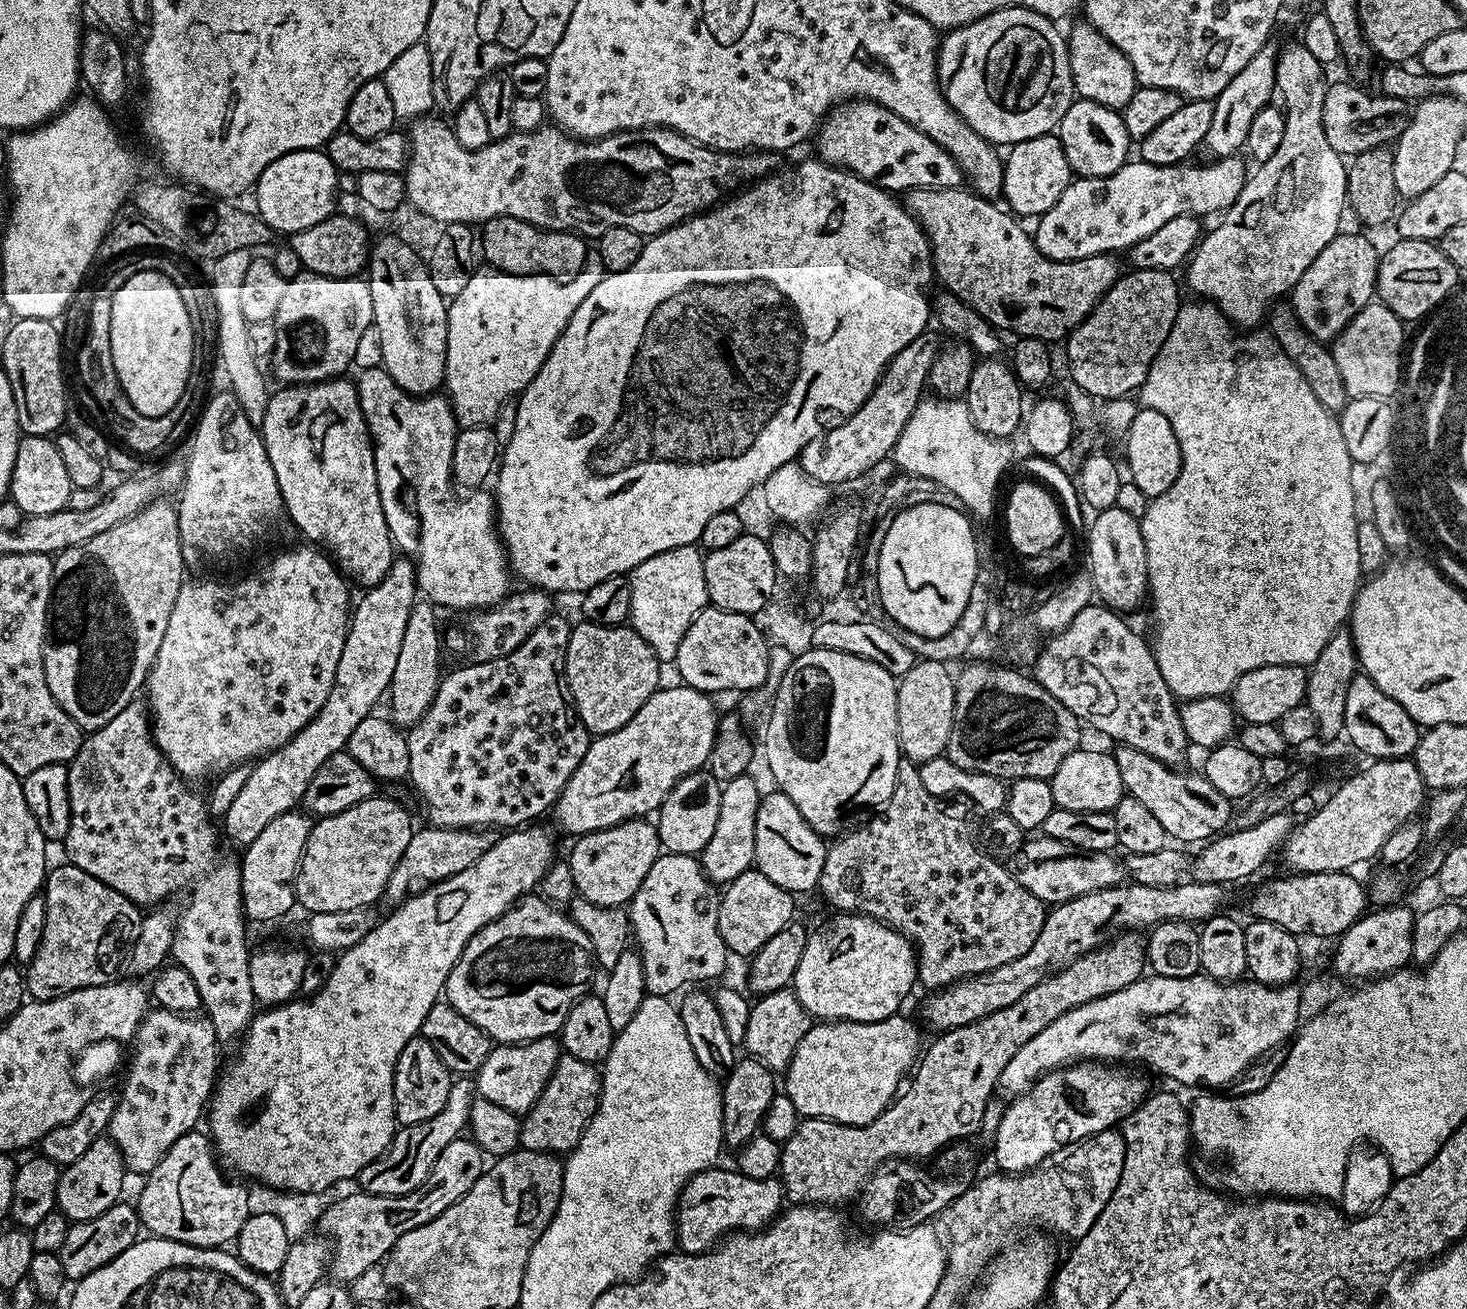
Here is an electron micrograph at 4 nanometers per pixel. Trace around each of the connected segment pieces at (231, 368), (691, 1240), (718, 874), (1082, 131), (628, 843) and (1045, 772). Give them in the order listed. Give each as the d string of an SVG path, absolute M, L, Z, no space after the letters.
M246 249L235 250L215 259L211 263L212 296L218 314L218 352L230 384L229 391L251 423L258 426L265 418L270 390L266 388L264 376L256 362L248 334L250 325L243 317L239 300L239 287L242 286L243 275L252 259L254 259L253 253Z
M713 1166L704 1172L695 1172L676 1199L675 1247L686 1254L709 1252L729 1234L741 1230L759 1230L776 1219L785 1203L784 1189L779 1179L746 1178L746 1174L731 1167Z
M745 774L733 780L723 781L722 806L718 806L718 822L714 826L714 834L698 854L704 873L717 886L726 886L734 878L738 878L738 874L753 867L756 858L754 822L758 818L762 788L750 777L751 775Z
M1073 99L1070 110L1066 110L1060 120L1058 135L1066 150L1066 162L1070 162L1077 177L1112 176L1123 164L1129 163L1128 131L1124 117L1117 109L1107 108L1098 102Z
M641 818L622 821L606 829L598 829L581 835L572 848L572 853L566 856L570 870L574 874L574 886L577 893L598 906L619 908L627 905L642 886L642 878L646 878L650 866L654 866L656 859L662 854L660 835L656 832L656 825L651 819Z
M968 664L961 670L960 676L958 672L955 677L954 726L950 730L948 760L971 772L997 776L1005 782L1020 779L1051 781L1058 766L1062 766L1062 758L1081 747L1082 721L1036 683L1031 675L1023 676L1020 673L1023 671L1012 666L1003 667L998 664Z

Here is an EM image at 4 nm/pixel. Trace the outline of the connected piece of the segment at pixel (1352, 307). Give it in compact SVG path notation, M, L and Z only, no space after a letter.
M1337 234L1306 266L1306 274L1290 293L1290 305L1301 327L1321 342L1335 341L1336 337L1365 306L1373 303L1377 295L1376 275L1380 269L1380 256L1376 248L1364 236Z

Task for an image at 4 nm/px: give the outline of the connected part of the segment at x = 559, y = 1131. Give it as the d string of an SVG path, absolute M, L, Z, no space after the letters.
M561 1055L560 1061L554 1066L554 1074L550 1074L550 1082L538 1094L534 1106L523 1113L520 1122L520 1148L526 1152L550 1152L553 1154L567 1154L578 1146L590 1118L594 1118L596 1107L600 1101L600 1081L602 1072L597 1065L590 1062L582 1062L582 1058Z

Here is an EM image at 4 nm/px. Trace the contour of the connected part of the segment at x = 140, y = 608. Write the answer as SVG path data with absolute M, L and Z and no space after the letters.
M168 498L149 504L138 514L118 522L118 526L110 526L110 530L98 534L98 538L90 538L90 542L70 546L70 550L55 557L52 566L52 602L48 606L48 629L42 646L42 666L46 670L46 686L50 686L50 694L54 694L58 706L62 706L62 710L66 710L66 714L70 714L70 718L74 718L74 722L85 733L91 734L106 726L110 718L117 716L123 708L127 708L137 699L136 691L145 687L148 672L156 661L158 646L162 646L162 634L166 634L166 625L170 623L170 610L174 610L178 590L186 582L184 571L186 565L179 540L177 505Z

